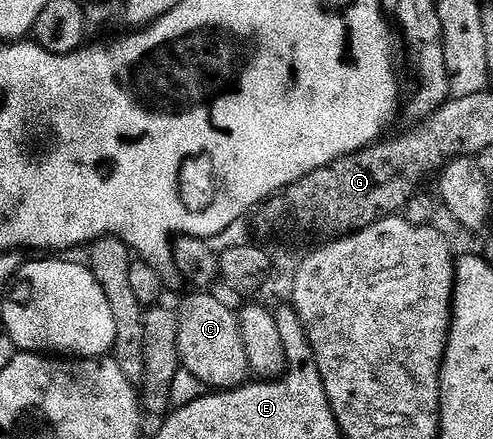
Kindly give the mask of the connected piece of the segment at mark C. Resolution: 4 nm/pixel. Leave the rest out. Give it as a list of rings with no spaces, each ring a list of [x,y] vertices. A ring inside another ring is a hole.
[[[192,291],[176,313],[178,319],[178,355],[183,369],[190,371],[212,391],[237,389],[249,380],[246,349],[242,347],[240,320],[208,291]]]

